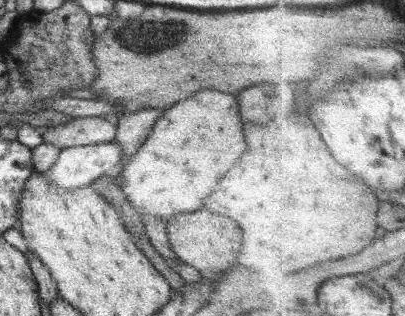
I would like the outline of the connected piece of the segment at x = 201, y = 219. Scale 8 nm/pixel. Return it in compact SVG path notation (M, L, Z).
M198 209L194 213L174 215L165 224L165 228L174 254L198 272L214 271L216 273L230 269L234 265L230 261L234 261L236 251L242 245L242 231L238 231L238 225L234 221L204 209Z

